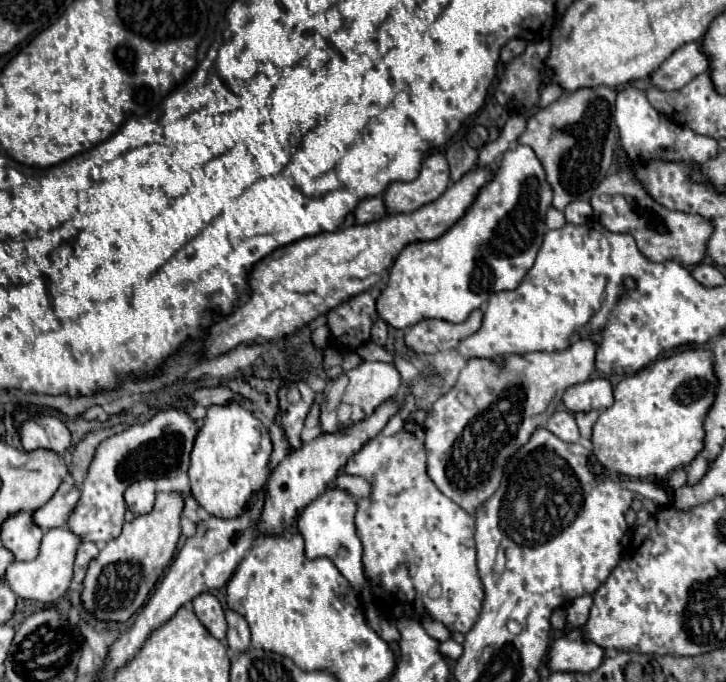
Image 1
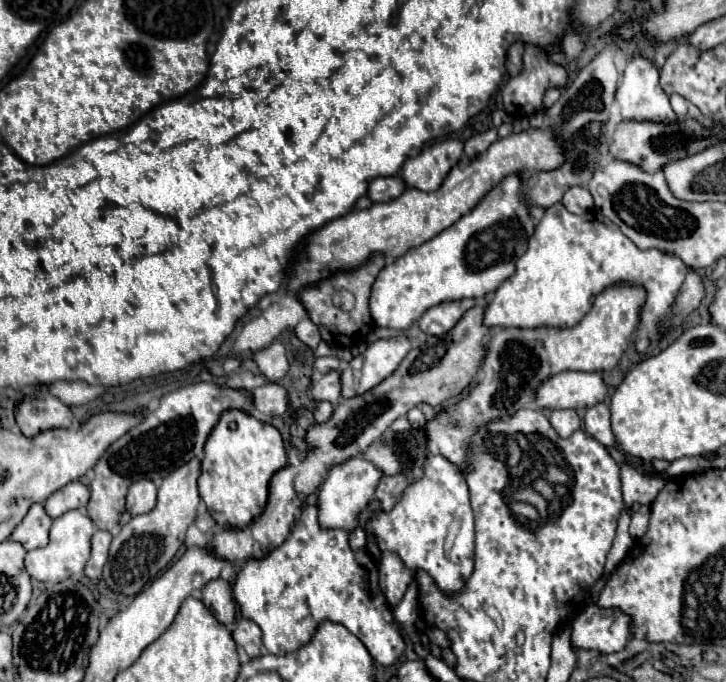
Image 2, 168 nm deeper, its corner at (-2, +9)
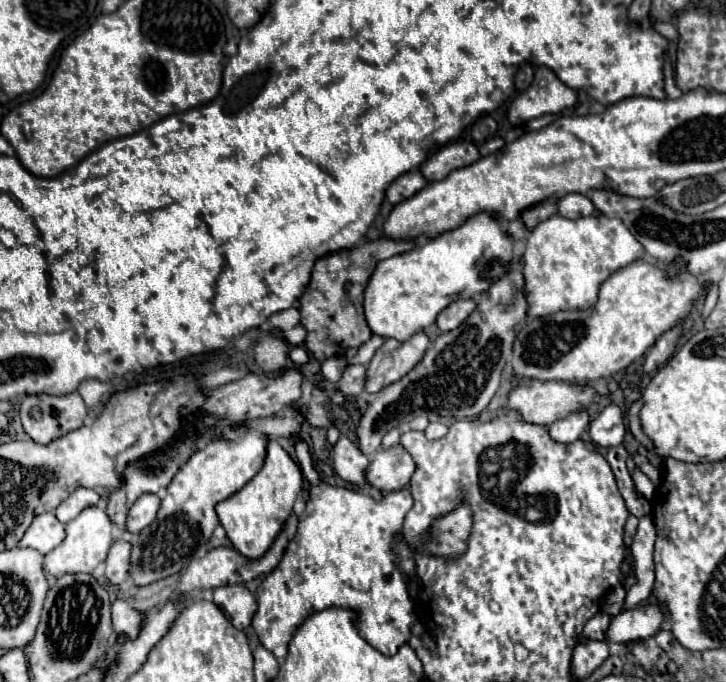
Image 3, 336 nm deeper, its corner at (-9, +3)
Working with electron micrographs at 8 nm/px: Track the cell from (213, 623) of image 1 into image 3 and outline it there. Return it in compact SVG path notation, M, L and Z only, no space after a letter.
M242 584L214 588L214 604L222 608L230 616L230 622L240 630L250 626L252 616L258 608L254 594Z

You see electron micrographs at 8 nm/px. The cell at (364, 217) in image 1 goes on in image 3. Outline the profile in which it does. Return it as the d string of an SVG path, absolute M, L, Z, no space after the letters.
M418 170L406 172L406 174L398 176L398 180L394 180L394 184L390 184L390 188L386 192L386 198L392 204L404 202L404 200L412 198L416 192L420 192L426 184L428 184L428 180L422 176L422 172L418 172Z

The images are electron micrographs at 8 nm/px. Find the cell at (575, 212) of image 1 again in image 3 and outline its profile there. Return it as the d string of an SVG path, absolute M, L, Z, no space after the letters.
M566 194L564 198L558 200L558 214L566 216L570 220L590 216L594 210L596 210L594 204L582 194Z

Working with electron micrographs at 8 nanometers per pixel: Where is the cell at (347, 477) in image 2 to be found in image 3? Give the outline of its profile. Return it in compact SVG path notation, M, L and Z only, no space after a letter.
M398 444L394 448L380 450L374 456L374 460L370 462L370 466L366 470L366 480L374 488L402 490L404 486L408 486L412 474L414 474L414 460L406 452L406 448L402 448L402 444Z

